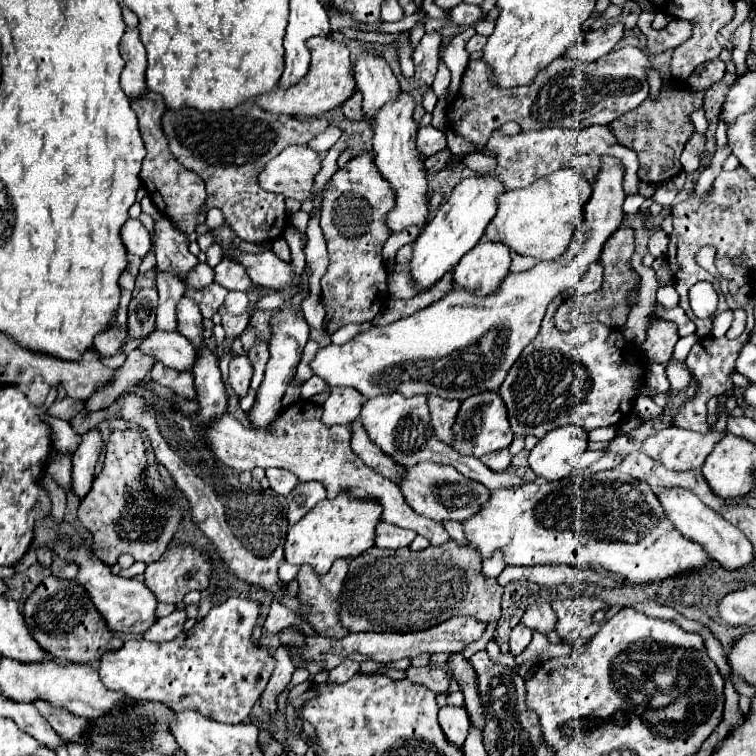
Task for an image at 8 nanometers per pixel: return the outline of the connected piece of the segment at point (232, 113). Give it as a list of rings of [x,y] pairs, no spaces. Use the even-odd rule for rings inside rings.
[[[253,100],[235,106],[233,110],[199,114],[193,108],[165,110],[161,118],[163,132],[169,140],[173,156],[189,170],[197,172],[207,186],[205,212],[209,208],[221,208],[227,226],[247,242],[271,242],[283,234],[287,226],[285,196],[261,190],[257,186],[257,174],[273,160],[283,148],[299,144],[299,140],[313,140],[327,130],[329,122],[319,118],[297,120],[293,116],[277,116],[261,110]],[[281,200],[281,202],[277,202]]]

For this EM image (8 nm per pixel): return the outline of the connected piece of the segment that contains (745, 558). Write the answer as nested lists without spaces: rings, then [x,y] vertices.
[[[663,488],[663,492],[657,492],[657,500],[661,502],[669,522],[673,522],[673,526],[681,534],[685,534],[689,540],[701,544],[705,548],[705,552],[713,560],[717,560],[721,566],[735,570],[753,560],[753,546],[745,538],[745,534],[741,530],[737,530],[733,524],[729,524],[723,516],[713,512],[709,506],[705,506],[693,492],[689,492],[685,488]]]

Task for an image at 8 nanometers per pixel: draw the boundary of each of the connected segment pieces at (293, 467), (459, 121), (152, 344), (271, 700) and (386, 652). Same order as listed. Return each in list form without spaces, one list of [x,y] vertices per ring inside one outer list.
[[[297,400],[289,408],[283,408],[277,416],[277,422],[269,426],[269,430],[255,430],[253,426],[243,426],[233,414],[223,414],[219,420],[215,420],[209,430],[205,432],[205,440],[213,454],[225,464],[235,470],[253,470],[257,466],[261,468],[287,468],[291,470],[299,482],[317,480],[325,486],[329,498],[335,498],[341,490],[351,490],[355,496],[375,498],[383,504],[383,516],[381,520],[391,522],[401,528],[411,528],[417,534],[423,534],[433,546],[441,546],[449,542],[449,534],[443,528],[441,522],[429,520],[421,514],[417,514],[403,498],[401,488],[387,480],[385,476],[377,474],[369,466],[365,466],[357,454],[351,450],[351,432],[349,426],[331,426],[327,428],[321,422],[323,406],[309,402],[309,400]]]
[[[625,46],[611,50],[597,62],[577,62],[573,58],[557,58],[543,68],[533,84],[519,88],[497,88],[485,78],[485,64],[475,60],[467,66],[459,94],[455,102],[447,106],[449,126],[459,130],[471,142],[485,148],[489,134],[513,120],[521,130],[543,130],[543,128],[585,128],[591,124],[609,124],[621,114],[637,108],[649,94],[647,68],[651,62],[647,52]]]
[[[153,330],[139,348],[143,354],[153,354],[157,360],[165,362],[165,366],[171,366],[175,370],[191,370],[195,362],[195,346],[183,338],[179,332],[163,332]]]
[[[281,644],[281,646],[277,648],[275,660],[277,660],[277,668],[275,668],[275,672],[273,672],[273,676],[271,676],[269,684],[267,684],[267,688],[265,688],[263,698],[261,698],[261,704],[263,704],[263,708],[267,710],[267,714],[269,714],[271,718],[273,718],[273,712],[277,710],[275,700],[277,700],[277,696],[287,688],[287,684],[289,684],[289,680],[291,680],[291,674],[293,674],[293,670],[295,670],[295,666],[293,666],[293,662],[291,662],[291,658],[289,658],[287,646]]]
[[[457,616],[447,622],[441,622],[429,630],[421,632],[407,632],[407,634],[377,634],[377,632],[349,632],[345,638],[307,638],[307,646],[291,650],[297,656],[297,666],[303,666],[301,656],[305,656],[311,662],[323,662],[325,670],[333,670],[339,666],[343,660],[355,660],[355,662],[365,662],[365,660],[377,660],[377,662],[393,662],[401,658],[415,658],[423,654],[435,654],[435,652],[461,652],[465,650],[471,642],[477,642],[487,624],[479,622],[473,616]]]

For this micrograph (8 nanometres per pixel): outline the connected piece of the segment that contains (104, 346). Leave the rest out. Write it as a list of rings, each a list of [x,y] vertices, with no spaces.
[[[123,290],[121,292],[121,304],[119,310],[113,318],[113,324],[103,330],[101,334],[95,336],[95,348],[103,354],[103,356],[113,356],[119,352],[119,348],[125,342],[125,334],[127,334],[127,326],[125,326],[125,314],[127,314],[127,302],[131,300],[131,292]]]

